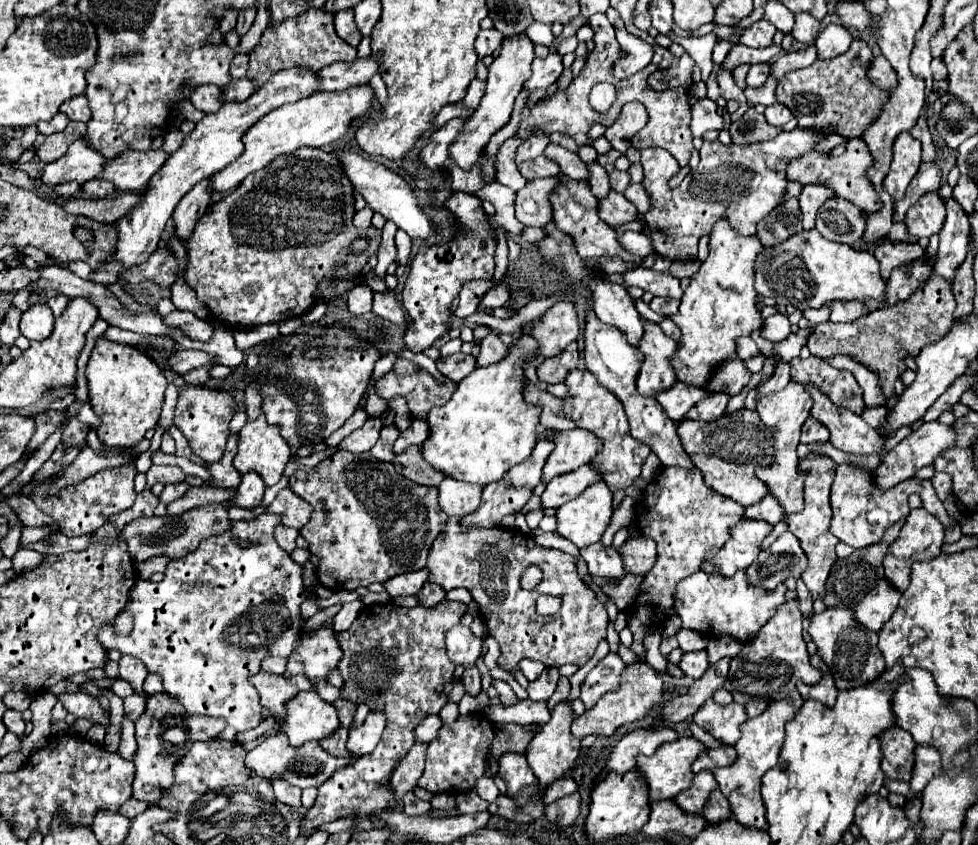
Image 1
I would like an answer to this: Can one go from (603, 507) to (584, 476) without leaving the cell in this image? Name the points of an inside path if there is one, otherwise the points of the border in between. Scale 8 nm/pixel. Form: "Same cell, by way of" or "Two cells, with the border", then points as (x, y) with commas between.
Two cells, with the border (557, 510), (567, 501), (571, 501), (571, 499), (581, 495), (593, 483), (603, 480)

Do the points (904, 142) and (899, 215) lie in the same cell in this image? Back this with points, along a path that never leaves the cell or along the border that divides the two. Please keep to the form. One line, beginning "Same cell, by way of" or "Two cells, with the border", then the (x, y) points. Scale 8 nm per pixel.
Two cells, with the border (894, 202), (903, 200), (907, 187), (917, 174), (922, 162)

